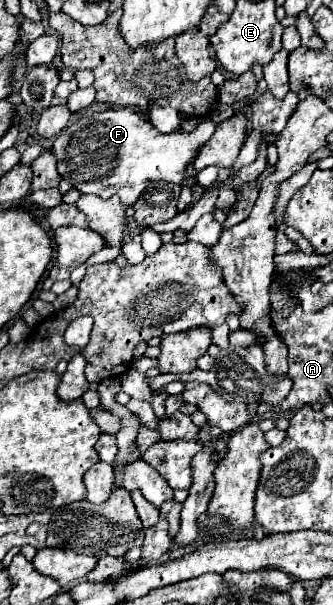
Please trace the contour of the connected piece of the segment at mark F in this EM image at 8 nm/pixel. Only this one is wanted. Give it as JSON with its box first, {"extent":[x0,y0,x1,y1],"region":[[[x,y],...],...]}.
{"extent":[53,108,215,208],"region":[[[133,108],[105,110],[83,116],[63,128],[53,144],[53,154],[59,158],[57,170],[61,178],[71,182],[81,194],[97,194],[103,200],[119,196],[121,204],[131,208],[149,182],[165,180],[181,184],[187,166],[211,138],[213,130],[215,122],[211,118],[203,118],[193,132],[177,128],[171,134],[163,134]]]}

